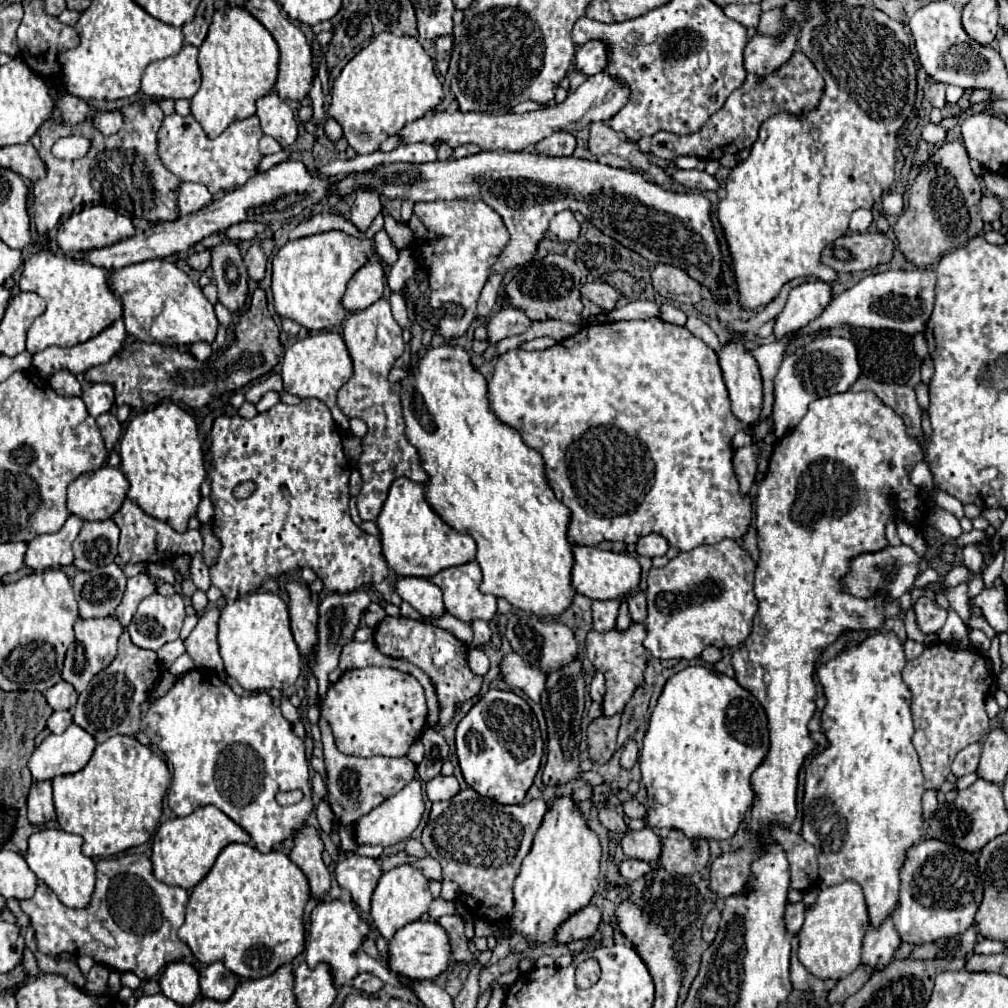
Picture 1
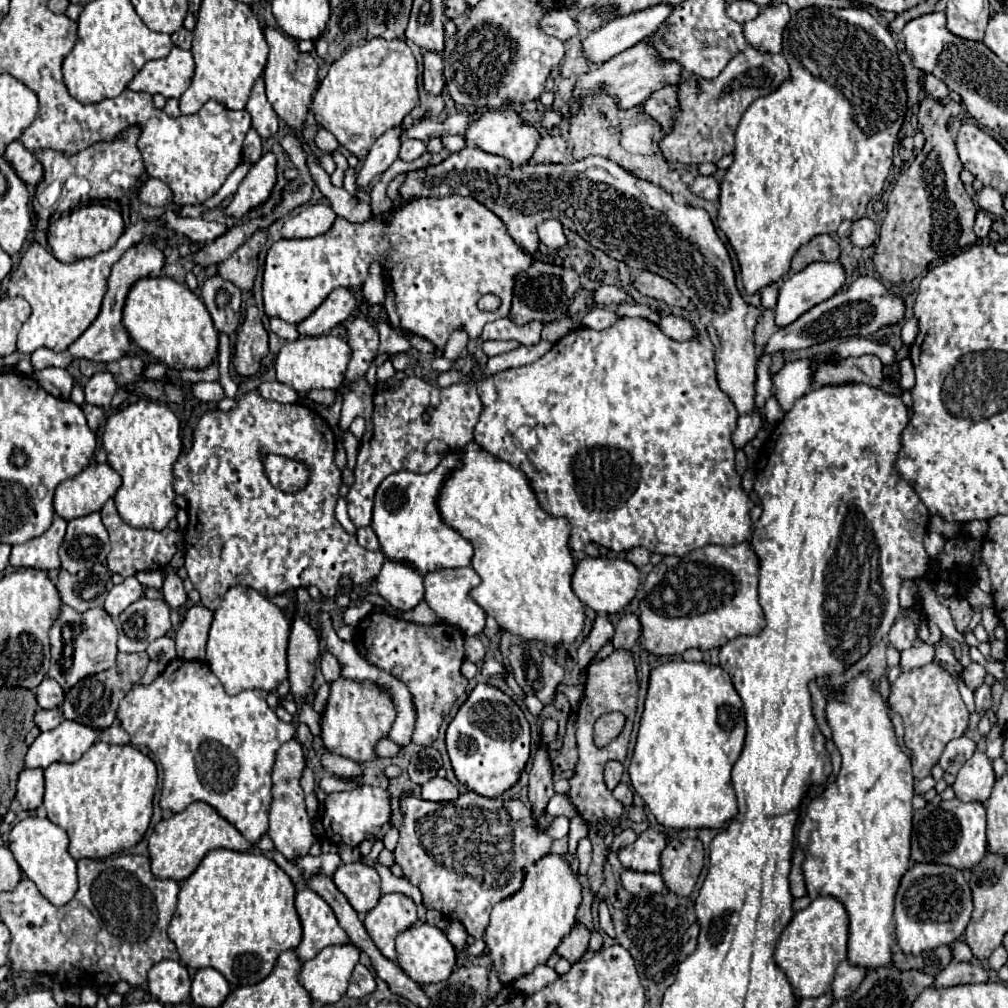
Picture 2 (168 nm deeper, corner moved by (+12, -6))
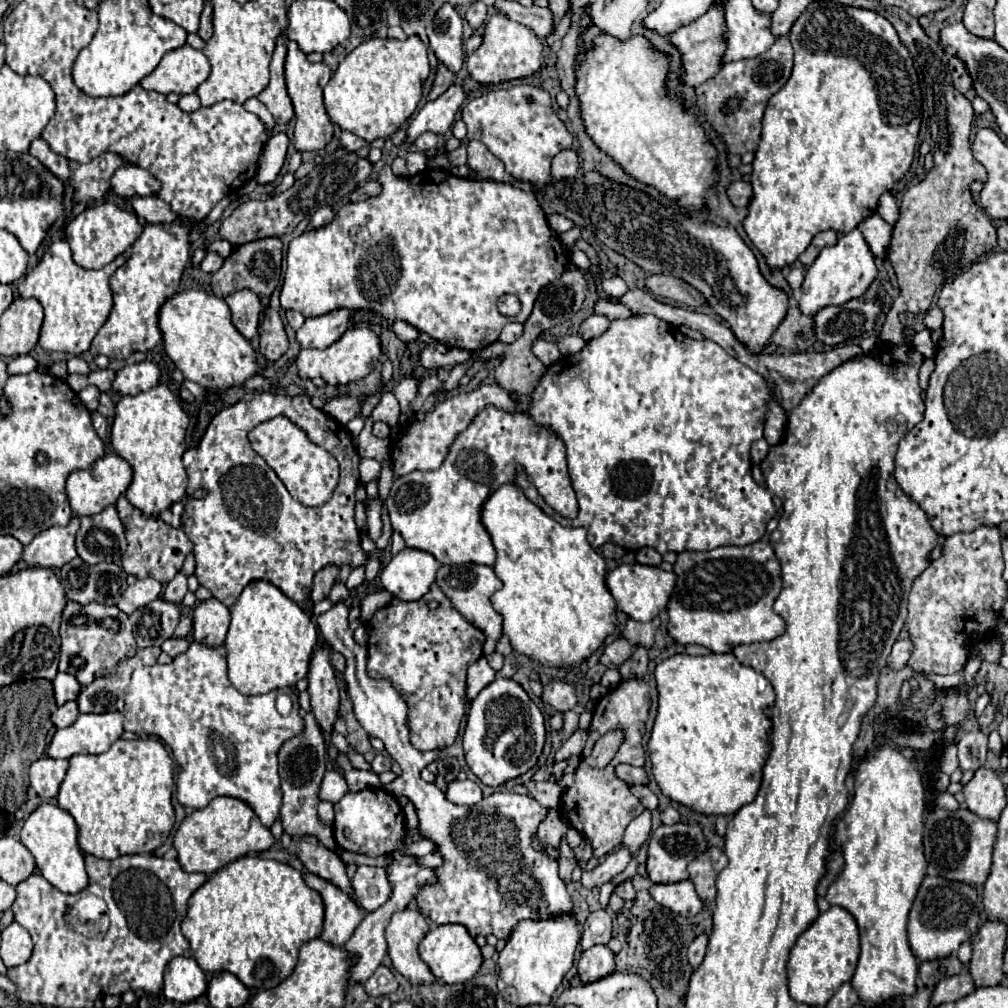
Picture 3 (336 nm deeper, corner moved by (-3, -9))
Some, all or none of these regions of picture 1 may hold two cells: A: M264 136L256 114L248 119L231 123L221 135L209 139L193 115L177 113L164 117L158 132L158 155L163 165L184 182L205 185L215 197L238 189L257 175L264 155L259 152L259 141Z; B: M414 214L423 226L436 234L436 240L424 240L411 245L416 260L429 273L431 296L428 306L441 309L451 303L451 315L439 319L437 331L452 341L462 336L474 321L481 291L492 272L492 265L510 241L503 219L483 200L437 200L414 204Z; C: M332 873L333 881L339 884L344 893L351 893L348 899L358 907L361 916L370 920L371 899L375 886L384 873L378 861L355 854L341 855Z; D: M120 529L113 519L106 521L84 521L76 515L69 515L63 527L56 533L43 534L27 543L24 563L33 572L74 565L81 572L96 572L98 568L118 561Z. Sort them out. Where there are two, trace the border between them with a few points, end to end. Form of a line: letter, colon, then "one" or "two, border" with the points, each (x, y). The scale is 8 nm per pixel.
A: one
B: one
C: one
D: two, border (84, 522), (71, 545), (73, 553), (72, 563)

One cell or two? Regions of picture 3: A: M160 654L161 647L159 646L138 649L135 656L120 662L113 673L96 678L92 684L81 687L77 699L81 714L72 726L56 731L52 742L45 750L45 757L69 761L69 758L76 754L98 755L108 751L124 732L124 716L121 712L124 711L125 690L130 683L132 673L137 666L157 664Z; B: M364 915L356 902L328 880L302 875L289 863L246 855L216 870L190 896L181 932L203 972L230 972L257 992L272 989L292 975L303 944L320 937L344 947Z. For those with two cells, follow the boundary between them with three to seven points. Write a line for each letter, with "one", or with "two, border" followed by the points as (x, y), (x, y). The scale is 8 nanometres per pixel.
A: two, border (81, 713), (103, 713), (106, 711), (118, 711), (120, 713)
B: two, border (303, 875), (304, 882), (321, 897), (324, 914), (320, 936)

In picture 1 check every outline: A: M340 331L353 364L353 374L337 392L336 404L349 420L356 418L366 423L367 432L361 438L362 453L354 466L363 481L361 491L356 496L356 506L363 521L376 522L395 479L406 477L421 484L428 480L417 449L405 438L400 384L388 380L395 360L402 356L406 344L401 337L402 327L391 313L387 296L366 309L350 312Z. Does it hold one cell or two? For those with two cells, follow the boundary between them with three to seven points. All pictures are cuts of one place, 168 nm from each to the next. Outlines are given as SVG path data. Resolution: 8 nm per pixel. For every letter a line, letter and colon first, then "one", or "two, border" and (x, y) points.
A: one

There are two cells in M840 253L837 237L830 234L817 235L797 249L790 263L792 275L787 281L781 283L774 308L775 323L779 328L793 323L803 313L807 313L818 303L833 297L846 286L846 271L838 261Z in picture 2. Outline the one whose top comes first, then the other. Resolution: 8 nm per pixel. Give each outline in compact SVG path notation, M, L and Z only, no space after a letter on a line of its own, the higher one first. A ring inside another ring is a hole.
M817 235L797 249L790 263L790 270L792 273L801 271L811 262L838 261L840 253L839 242L835 235Z
M821 261L807 264L804 269L792 273L787 281L781 283L777 304L774 308L776 325L779 328L786 327L818 303L833 297L845 286L846 271L839 261Z

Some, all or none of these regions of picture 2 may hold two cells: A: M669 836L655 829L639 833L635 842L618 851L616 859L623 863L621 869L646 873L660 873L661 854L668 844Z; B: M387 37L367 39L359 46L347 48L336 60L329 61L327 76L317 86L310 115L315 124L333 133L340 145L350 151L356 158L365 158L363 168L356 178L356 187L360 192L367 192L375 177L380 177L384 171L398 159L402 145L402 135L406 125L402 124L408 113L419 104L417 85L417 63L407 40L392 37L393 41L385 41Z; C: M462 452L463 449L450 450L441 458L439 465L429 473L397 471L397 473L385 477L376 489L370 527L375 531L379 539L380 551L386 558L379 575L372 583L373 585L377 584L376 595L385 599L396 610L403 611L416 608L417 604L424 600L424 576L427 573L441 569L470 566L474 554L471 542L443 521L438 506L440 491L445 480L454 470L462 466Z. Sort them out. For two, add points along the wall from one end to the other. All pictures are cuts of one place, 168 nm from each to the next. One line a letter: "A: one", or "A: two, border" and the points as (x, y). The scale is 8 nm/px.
A: one
B: two, border (402, 124), (388, 128), (369, 147), (365, 158)
C: two, border (386, 558), (390, 560), (405, 560), (423, 576)

